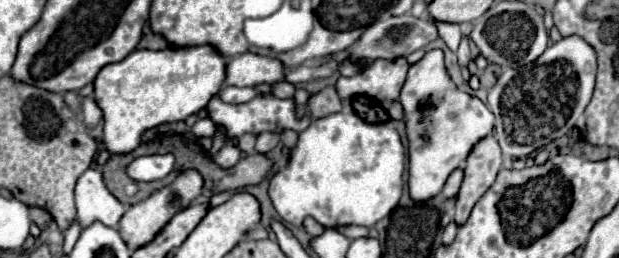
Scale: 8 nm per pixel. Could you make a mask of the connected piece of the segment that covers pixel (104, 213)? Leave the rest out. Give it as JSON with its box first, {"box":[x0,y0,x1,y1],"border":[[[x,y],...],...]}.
{"box":[75,168,125,228],"border":[[[89,168],[79,176],[75,186],[75,206],[83,228],[95,220],[107,226],[117,226],[125,212],[125,206],[107,190],[99,168]]]}

